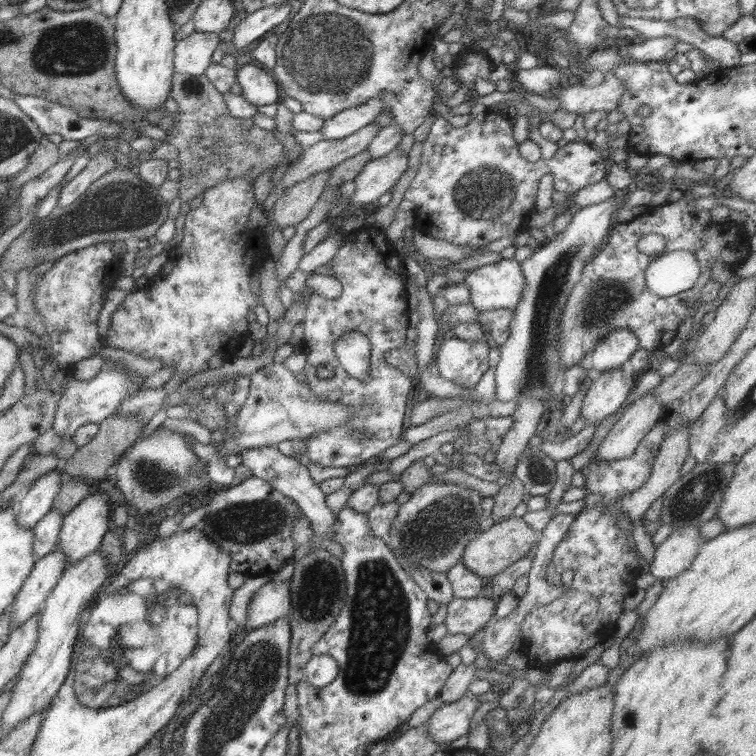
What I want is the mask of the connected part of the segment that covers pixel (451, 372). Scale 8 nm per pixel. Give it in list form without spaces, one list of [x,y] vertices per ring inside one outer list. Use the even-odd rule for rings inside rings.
[[[446,335],[435,354],[439,376],[461,388],[473,388],[488,369],[488,350],[486,343]]]

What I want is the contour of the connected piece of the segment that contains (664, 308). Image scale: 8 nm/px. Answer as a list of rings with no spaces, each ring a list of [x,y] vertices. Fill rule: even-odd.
[[[683,194],[682,198],[675,202],[664,203],[651,208],[648,207],[630,221],[625,223],[613,222],[605,244],[601,246],[597,255],[585,263],[579,281],[569,291],[567,301],[565,301],[565,305],[561,309],[561,315],[557,319],[559,331],[556,342],[559,347],[559,364],[561,364],[561,369],[569,368],[571,364],[580,363],[581,356],[590,354],[597,342],[602,340],[602,337],[610,334],[611,330],[615,330],[615,328],[629,328],[635,334],[638,346],[648,350],[650,353],[665,347],[676,337],[676,330],[679,329],[679,324],[691,313],[691,308],[697,308],[697,306],[717,298],[721,284],[711,280],[711,269],[713,269],[715,261],[721,261],[721,263],[731,265],[731,267],[737,267],[739,264],[742,264],[743,260],[750,253],[749,236],[747,236],[743,225],[734,221],[725,224],[713,224],[713,222],[710,222],[707,226],[701,226],[696,214],[691,212],[691,209],[687,206],[689,202],[689,195]],[[647,233],[660,234],[665,239],[665,251],[687,250],[695,256],[700,266],[700,271],[695,284],[689,290],[662,299],[645,286],[644,272],[647,265],[651,263],[653,256],[641,253],[641,251],[637,250],[636,244]]]

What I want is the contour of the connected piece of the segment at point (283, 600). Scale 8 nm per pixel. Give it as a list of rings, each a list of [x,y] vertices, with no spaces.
[[[270,580],[251,596],[245,620],[246,630],[261,628],[290,613],[289,586]]]

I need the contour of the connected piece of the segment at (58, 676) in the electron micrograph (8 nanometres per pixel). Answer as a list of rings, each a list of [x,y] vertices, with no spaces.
[[[101,552],[85,556],[79,563],[65,569],[55,587],[45,600],[45,607],[40,611],[37,621],[37,642],[29,653],[18,677],[11,683],[11,696],[1,715],[1,730],[7,734],[27,716],[41,712],[52,698],[58,694],[71,666],[71,654],[75,638],[79,634],[79,622],[92,607],[95,598],[103,592],[103,581],[108,578],[105,558]]]

